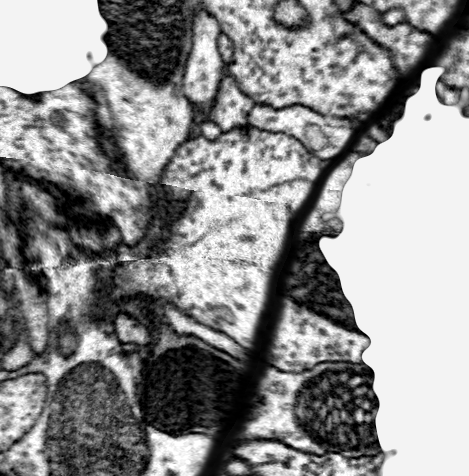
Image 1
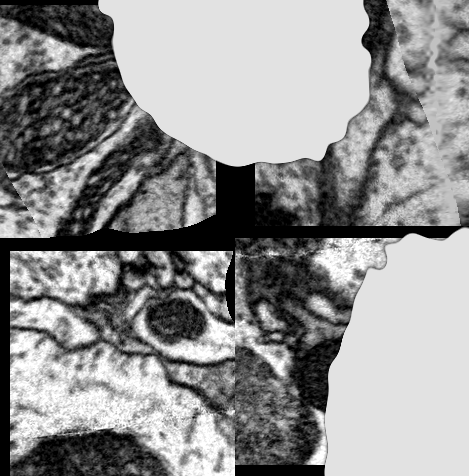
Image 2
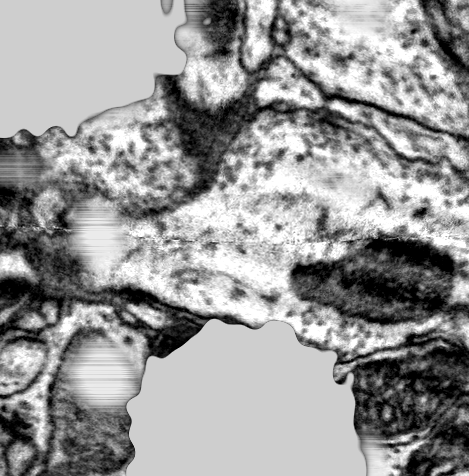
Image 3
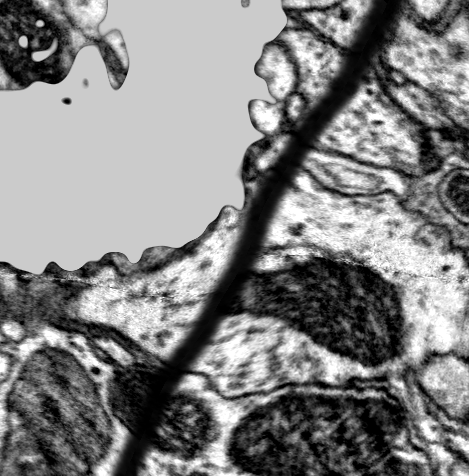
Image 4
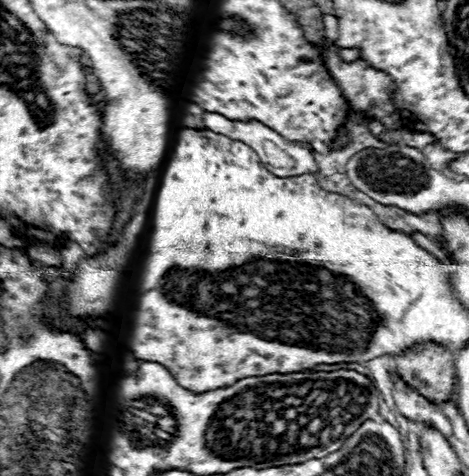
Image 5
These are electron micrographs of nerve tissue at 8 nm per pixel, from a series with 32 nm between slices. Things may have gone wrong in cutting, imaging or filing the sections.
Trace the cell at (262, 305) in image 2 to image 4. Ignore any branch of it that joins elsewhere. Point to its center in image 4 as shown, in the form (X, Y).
(108, 345)

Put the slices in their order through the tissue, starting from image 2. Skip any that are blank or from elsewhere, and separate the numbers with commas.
2, 1, 5, 4, 3

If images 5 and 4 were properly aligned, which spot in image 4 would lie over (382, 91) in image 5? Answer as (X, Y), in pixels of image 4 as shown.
(445, 112)

